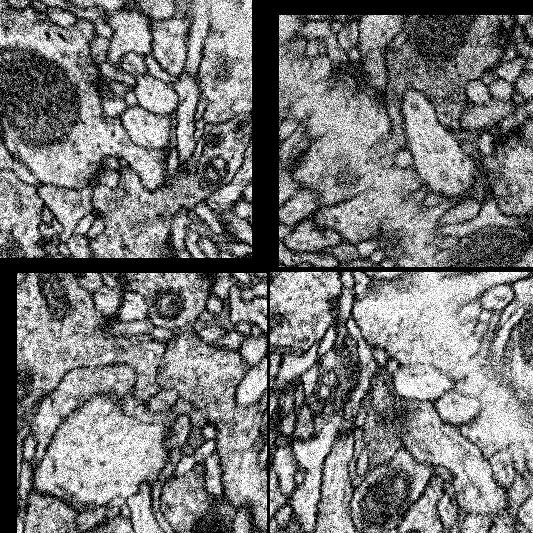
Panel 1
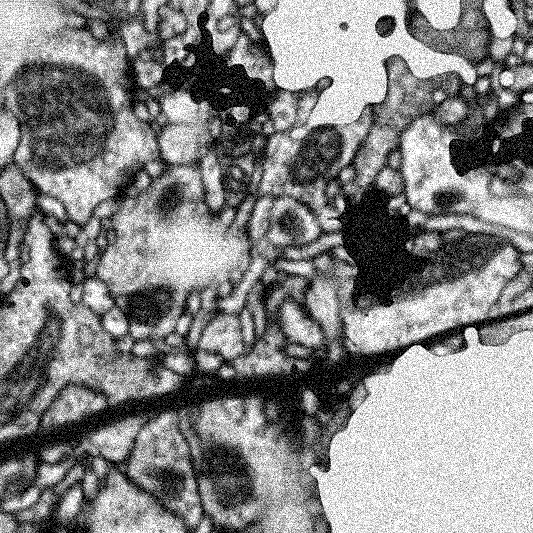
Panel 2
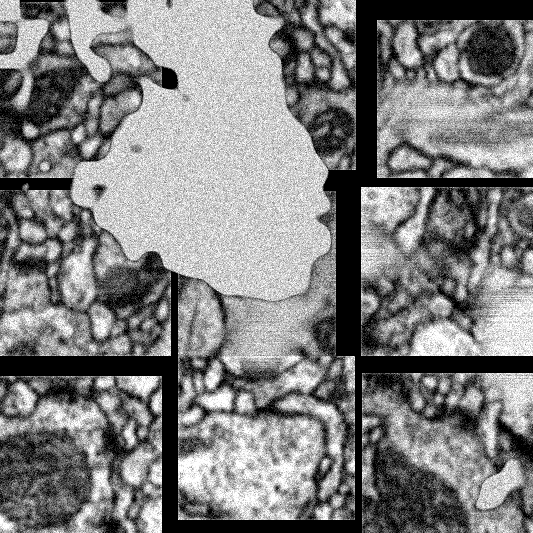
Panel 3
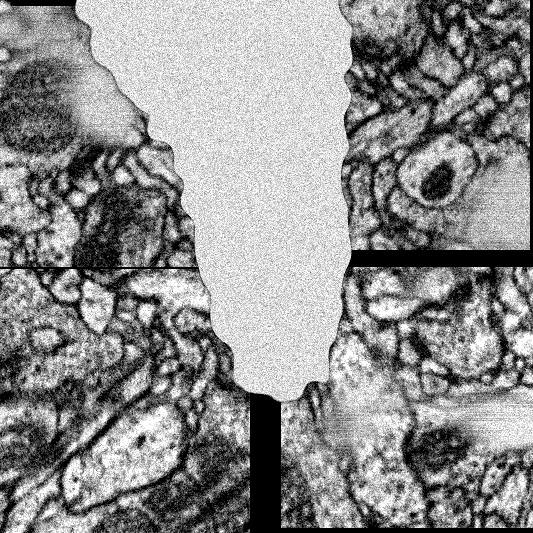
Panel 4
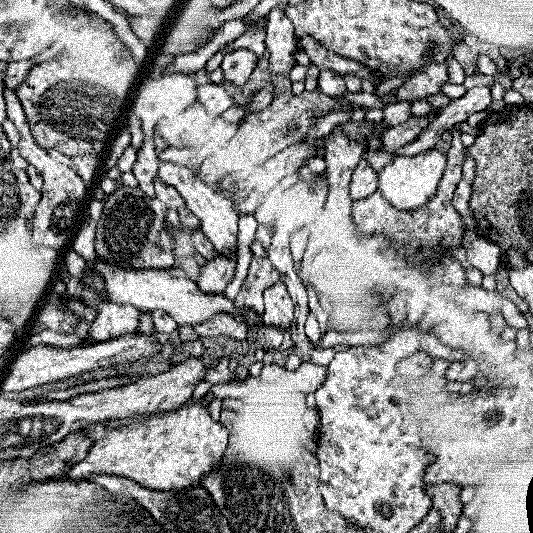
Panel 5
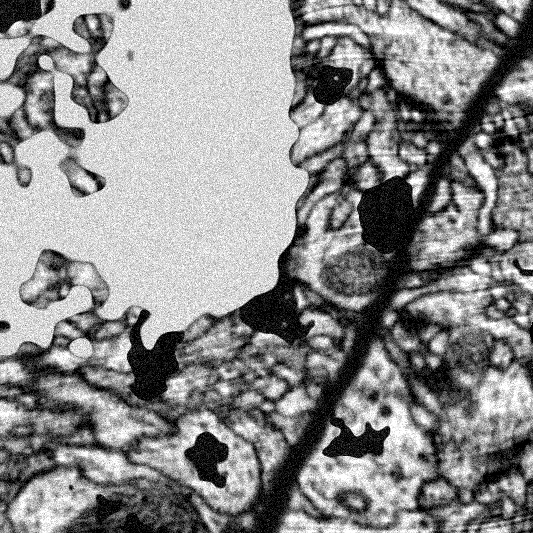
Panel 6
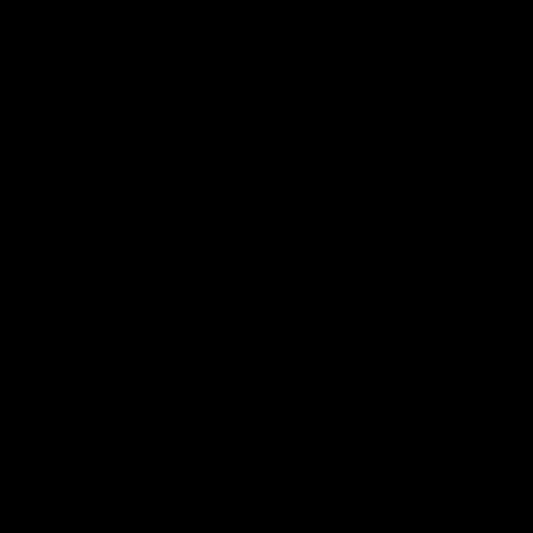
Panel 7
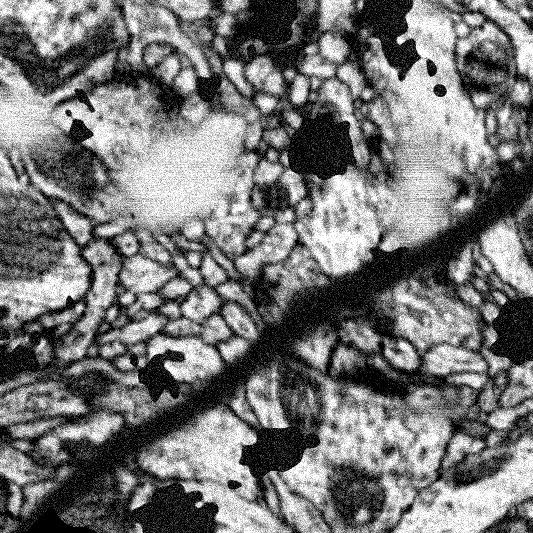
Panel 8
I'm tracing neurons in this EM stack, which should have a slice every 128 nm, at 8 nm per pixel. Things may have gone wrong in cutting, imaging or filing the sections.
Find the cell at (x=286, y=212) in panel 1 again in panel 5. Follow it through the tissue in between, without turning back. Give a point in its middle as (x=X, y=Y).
(x=215, y=277)

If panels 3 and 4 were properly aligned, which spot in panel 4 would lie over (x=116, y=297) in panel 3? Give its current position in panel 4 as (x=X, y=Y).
(x=104, y=279)

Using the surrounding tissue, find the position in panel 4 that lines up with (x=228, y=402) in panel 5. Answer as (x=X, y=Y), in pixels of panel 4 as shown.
(x=205, y=398)

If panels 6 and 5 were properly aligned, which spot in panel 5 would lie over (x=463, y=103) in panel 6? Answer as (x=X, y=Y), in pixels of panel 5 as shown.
(x=426, y=69)

